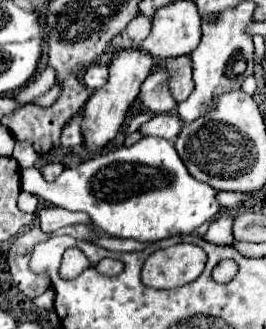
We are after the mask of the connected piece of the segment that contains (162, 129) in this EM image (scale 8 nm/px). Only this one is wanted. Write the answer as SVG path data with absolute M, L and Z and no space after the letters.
M156 114L140 128L140 132L146 136L162 136L166 140L176 140L182 126L184 122L176 114Z

